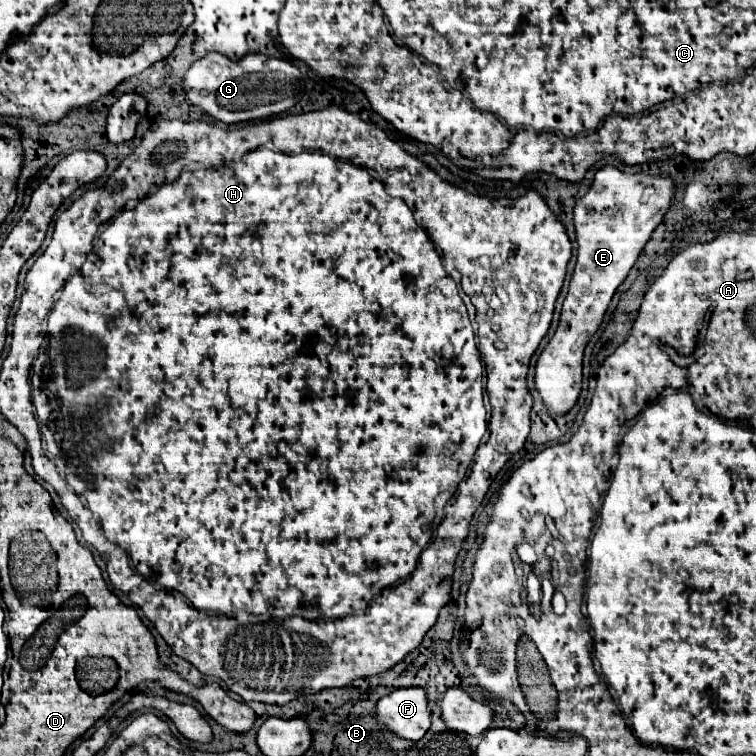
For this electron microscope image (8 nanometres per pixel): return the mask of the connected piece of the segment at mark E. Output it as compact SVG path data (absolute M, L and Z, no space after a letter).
M612 165L602 167L596 173L596 179L590 187L590 191L576 203L574 207L574 225L576 225L576 239L578 239L578 261L576 269L570 281L570 291L564 299L562 315L558 329L554 337L548 341L548 345L542 349L538 363L536 363L536 389L548 407L552 415L566 415L574 403L578 401L580 387L582 387L582 355L584 347L588 345L590 337L596 333L596 329L602 323L602 317L606 313L606 307L616 293L618 285L626 279L628 271L636 263L640 251L644 249L646 241L650 239L652 231L660 225L664 213L668 211L674 197L674 185L670 177L650 177L650 175L628 175L618 171Z

